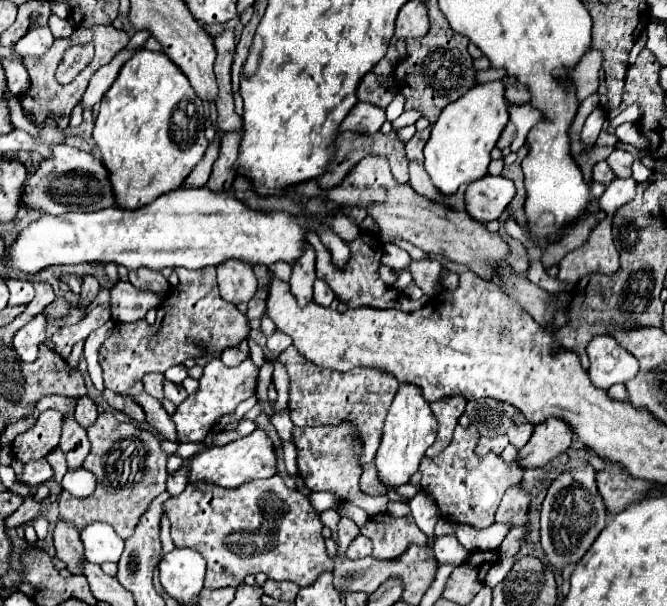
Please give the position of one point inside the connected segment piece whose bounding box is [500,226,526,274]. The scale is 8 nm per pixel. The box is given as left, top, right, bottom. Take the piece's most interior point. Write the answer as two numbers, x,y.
516,259

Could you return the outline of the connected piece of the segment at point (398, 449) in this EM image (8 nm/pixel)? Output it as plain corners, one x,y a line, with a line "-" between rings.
402,382
392,400
390,410
388,410
382,442
380,442
380,448
376,454
378,474
380,474
380,480
386,482
388,490
394,490
394,488
406,484
408,478
418,470
418,464
424,458
424,452
436,440
436,430
438,430
436,416
430,410
430,404
424,398
424,394
420,392
420,388
414,384

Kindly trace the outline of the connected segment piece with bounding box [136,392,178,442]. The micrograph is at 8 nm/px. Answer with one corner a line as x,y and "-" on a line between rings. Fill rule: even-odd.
142,392
142,394
136,394
136,400
140,402
140,406
144,406
144,412
146,412
146,422
150,426
154,426
158,430
158,434
164,438
164,440
170,440
170,442
178,442
178,434
176,434
176,426
172,422
172,418
168,416
168,412
162,408
162,404
152,398
150,394

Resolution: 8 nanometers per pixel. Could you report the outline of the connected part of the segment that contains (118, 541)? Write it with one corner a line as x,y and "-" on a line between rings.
92,522
80,534
86,550
86,560
94,564
118,562
124,550
124,540
112,530
112,526
102,522

